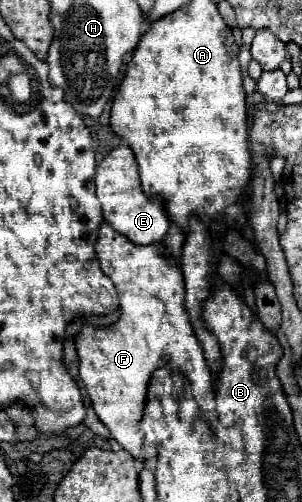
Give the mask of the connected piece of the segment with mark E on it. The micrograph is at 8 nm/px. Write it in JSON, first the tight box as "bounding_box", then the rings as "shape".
{"bounding_box":[95,146,169,246],"shape":[[[119,146],[101,160],[101,164],[97,166],[95,184],[97,184],[97,198],[101,202],[103,216],[113,226],[115,232],[123,234],[125,238],[129,238],[133,244],[139,246],[159,242],[165,236],[165,232],[169,230],[169,218],[165,214],[163,202],[159,198],[149,198],[143,194],[137,162],[129,146]]]}

